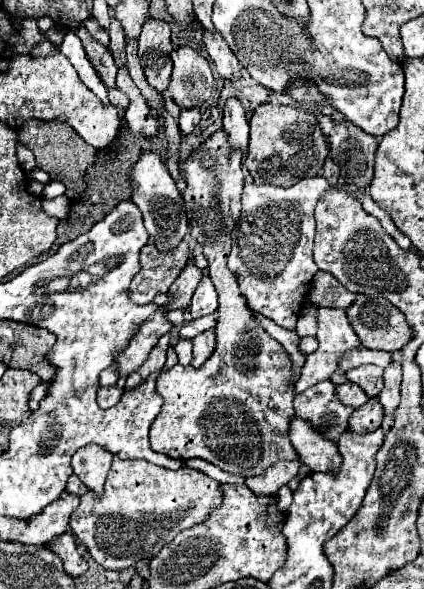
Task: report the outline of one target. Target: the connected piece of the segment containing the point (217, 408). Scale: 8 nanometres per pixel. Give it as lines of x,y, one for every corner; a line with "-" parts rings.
218,130
214,132
184,164
184,180
186,190
182,194
184,208
188,214
188,222
192,224
192,238
204,248
204,256
208,258
208,270
212,284
218,292
218,326
216,326
216,348
214,354
200,366
172,366
164,372
160,372
156,380
156,390
164,398
164,406
160,414
156,416
152,428
150,428
150,446
156,452
162,452
170,458
202,458
212,462
214,466
240,474
244,478
258,476
266,472
270,466
274,466
280,460
300,460
290,438
290,422
294,418
294,384
292,384
292,360
286,354
286,350
270,338
262,328
258,328
258,322
252,318
246,300
240,296
238,282
234,274
226,268
226,256
230,254
230,232
234,230
236,218
240,214
240,196
242,196
242,154
234,154
226,142
226,132

